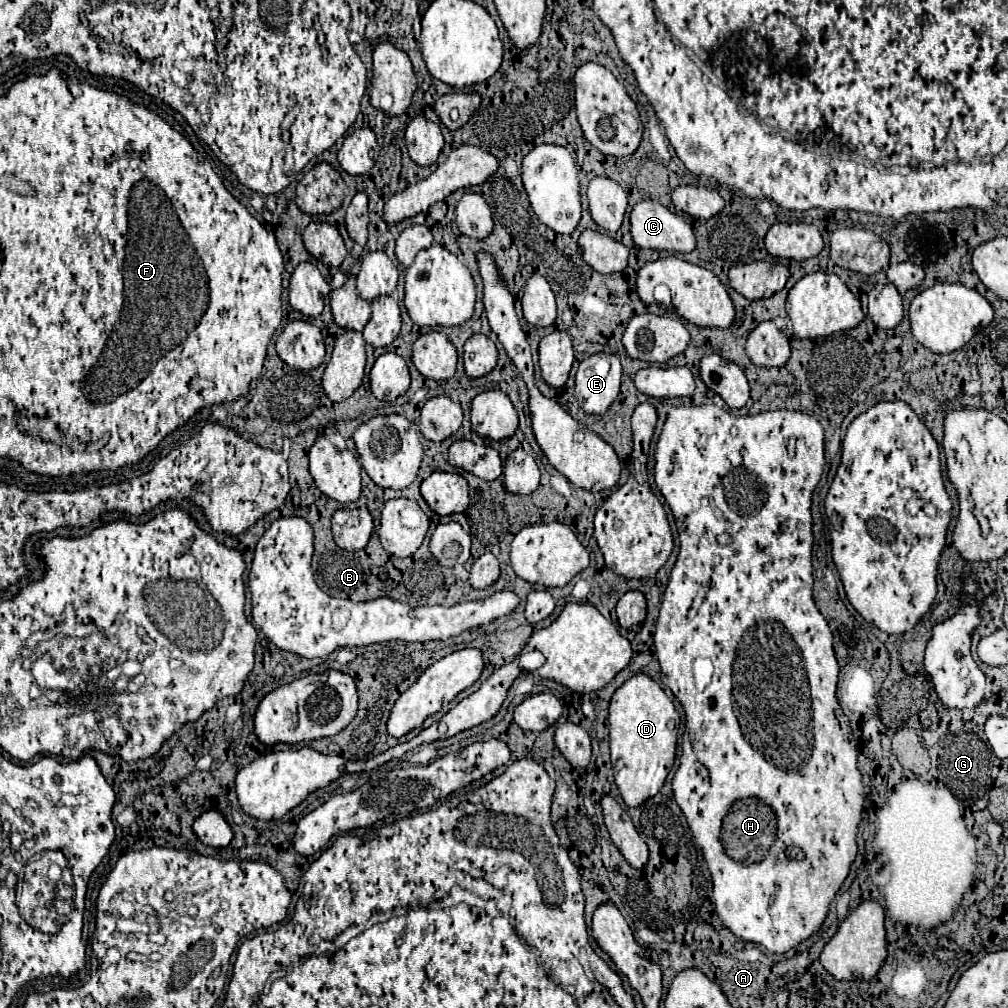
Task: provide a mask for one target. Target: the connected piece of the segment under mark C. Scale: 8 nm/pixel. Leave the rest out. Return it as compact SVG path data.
M642 200L632 208L630 232L638 248L690 252L696 246L692 226L656 200Z

